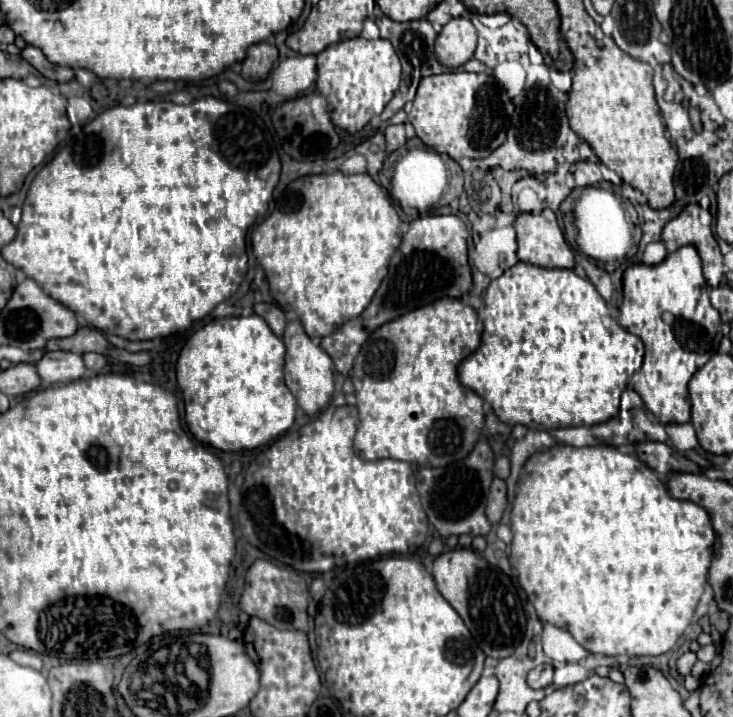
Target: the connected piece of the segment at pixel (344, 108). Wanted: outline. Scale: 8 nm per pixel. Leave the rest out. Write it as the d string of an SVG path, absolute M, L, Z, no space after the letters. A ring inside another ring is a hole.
M351 38L331 44L317 54L317 90L331 106L331 120L347 132L359 132L373 116L379 116L401 82L401 62L389 40Z

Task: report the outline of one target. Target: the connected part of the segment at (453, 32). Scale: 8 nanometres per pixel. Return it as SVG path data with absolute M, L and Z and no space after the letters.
M453 18L443 26L435 40L435 56L447 68L459 68L473 58L477 30L467 18Z

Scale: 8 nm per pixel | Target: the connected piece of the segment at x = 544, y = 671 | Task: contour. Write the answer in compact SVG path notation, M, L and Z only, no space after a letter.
M541 664L533 668L527 676L527 684L531 688L547 688L553 684L553 666L551 664Z

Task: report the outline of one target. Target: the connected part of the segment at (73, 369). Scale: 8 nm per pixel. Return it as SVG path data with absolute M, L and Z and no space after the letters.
M47 352L37 364L35 364L39 376L47 384L57 382L73 382L87 374L87 368L83 364L83 356L75 352Z

